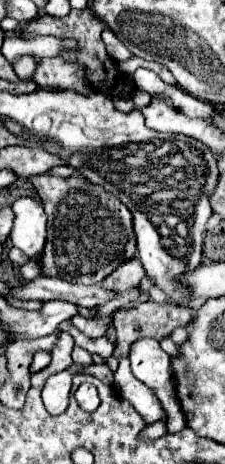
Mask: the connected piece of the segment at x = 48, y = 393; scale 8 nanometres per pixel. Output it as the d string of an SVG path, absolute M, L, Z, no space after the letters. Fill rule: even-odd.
M72 364L68 370L60 372L60 374L54 374L46 380L44 384L44 390L42 390L42 400L44 400L44 406L46 410L52 414L52 416L58 416L66 410L68 406L68 396L70 396L70 382L72 382L72 376L74 374L80 374L82 370L76 368L76 364Z

